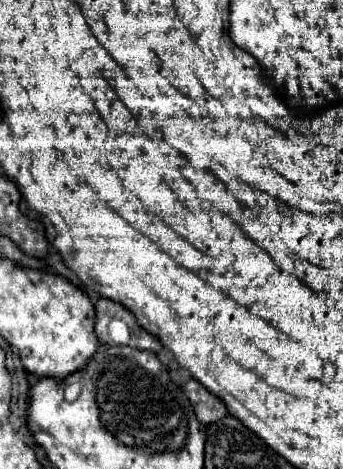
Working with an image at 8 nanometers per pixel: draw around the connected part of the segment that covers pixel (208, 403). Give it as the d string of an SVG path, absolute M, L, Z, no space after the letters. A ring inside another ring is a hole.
M190 380L188 384L182 386L182 390L188 396L188 400L192 402L196 418L202 424L214 424L216 420L222 420L228 414L224 402L218 396L214 396L212 392L208 392L198 380Z

